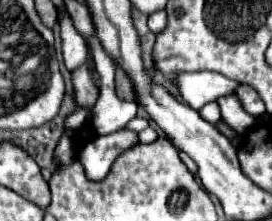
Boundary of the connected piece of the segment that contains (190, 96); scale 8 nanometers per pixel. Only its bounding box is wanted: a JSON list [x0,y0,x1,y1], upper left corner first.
[174,72,238,110]

